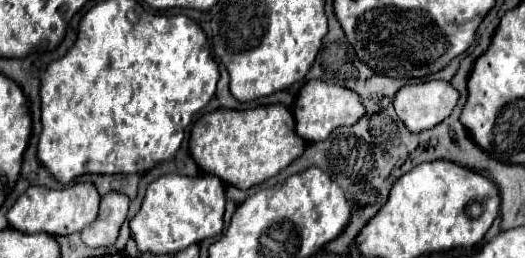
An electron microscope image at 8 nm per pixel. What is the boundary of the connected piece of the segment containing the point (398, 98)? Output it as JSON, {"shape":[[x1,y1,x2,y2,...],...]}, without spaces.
{"shape":[[429,79,417,85,403,85,395,93,393,105,405,127,411,133,421,133,447,119,457,99,459,93,447,81]]}

